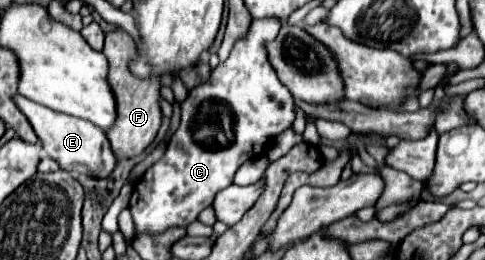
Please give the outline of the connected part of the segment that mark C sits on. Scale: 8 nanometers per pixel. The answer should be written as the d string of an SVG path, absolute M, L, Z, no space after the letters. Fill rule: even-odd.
M254 19L248 37L240 39L230 57L212 71L210 81L192 89L188 99L180 105L182 117L178 131L172 135L164 157L156 161L136 183L136 203L128 205L138 233L146 229L150 233L162 233L168 227L188 227L192 221L196 221L202 209L212 205L218 191L232 185L232 177L242 163L264 155L268 151L266 145L286 131L286 127L292 127L296 119L294 97L280 83L276 71L268 63L268 53L264 47L266 41L272 41L272 19Z

